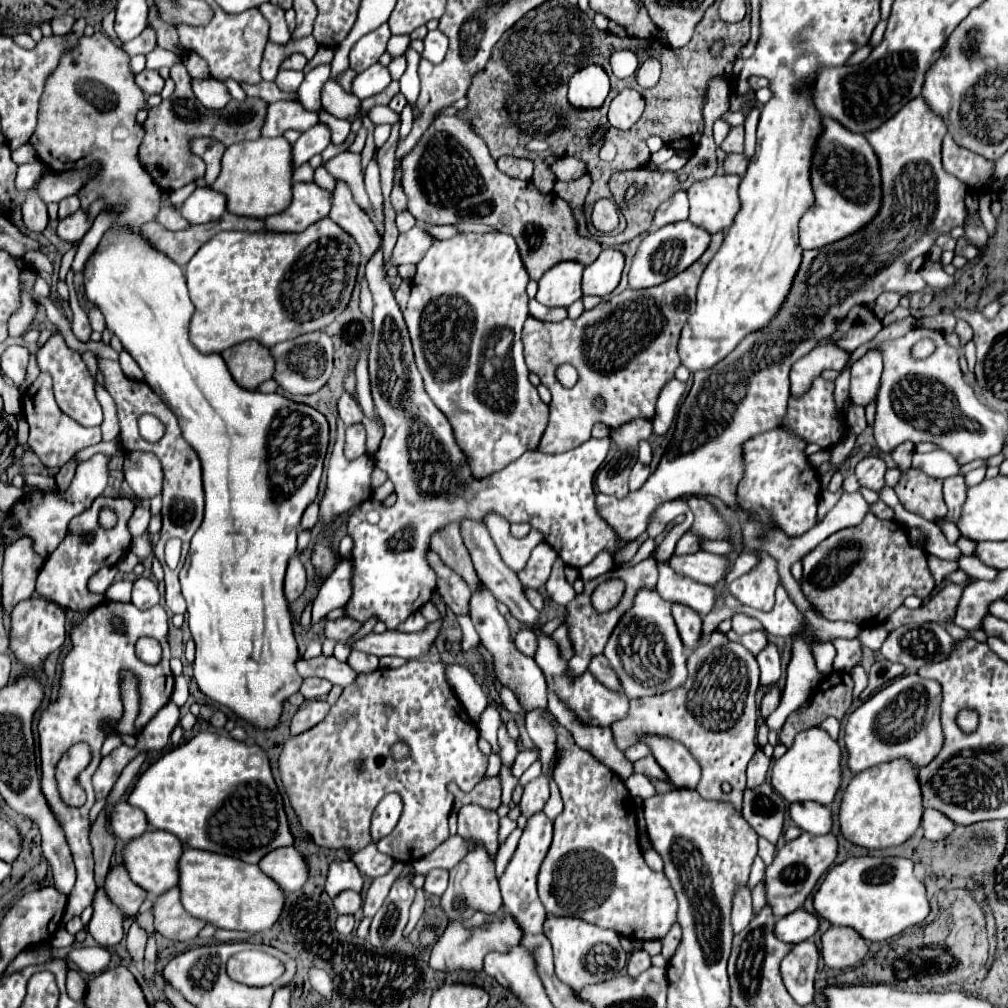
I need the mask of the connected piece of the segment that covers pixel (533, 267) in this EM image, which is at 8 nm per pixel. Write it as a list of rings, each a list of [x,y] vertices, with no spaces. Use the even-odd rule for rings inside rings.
[[[438,115],[432,127],[418,141],[416,149],[404,159],[404,191],[408,193],[410,213],[418,223],[426,225],[482,223],[512,235],[518,243],[530,279],[540,279],[552,265],[568,259],[580,261],[582,265],[590,265],[602,251],[598,241],[592,241],[590,237],[582,237],[578,233],[578,223],[572,213],[572,207],[564,199],[556,197],[554,193],[542,195],[532,181],[520,181],[510,175],[504,175],[496,167],[496,161],[492,159],[484,139],[472,133],[468,121],[460,119],[458,115]]]

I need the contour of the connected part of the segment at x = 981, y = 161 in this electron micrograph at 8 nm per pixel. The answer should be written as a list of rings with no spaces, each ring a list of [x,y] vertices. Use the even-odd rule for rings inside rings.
[[[946,135],[942,143],[942,165],[946,173],[964,181],[972,193],[982,193],[992,185],[996,163],[978,153],[970,153],[960,147],[952,135]]]

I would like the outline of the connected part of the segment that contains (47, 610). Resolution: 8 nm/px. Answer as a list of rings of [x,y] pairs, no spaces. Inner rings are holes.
[[[30,597],[20,601],[14,611],[10,613],[12,629],[10,629],[10,651],[22,661],[28,669],[40,667],[46,657],[56,651],[64,643],[64,609],[54,605],[48,599],[42,597]]]

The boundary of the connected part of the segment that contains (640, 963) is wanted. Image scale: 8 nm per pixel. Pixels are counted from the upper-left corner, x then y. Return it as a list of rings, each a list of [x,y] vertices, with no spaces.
[[[640,949],[634,955],[630,955],[626,967],[628,967],[628,975],[636,977],[636,975],[640,975],[642,971],[646,971],[650,967],[650,955],[644,949]]]

